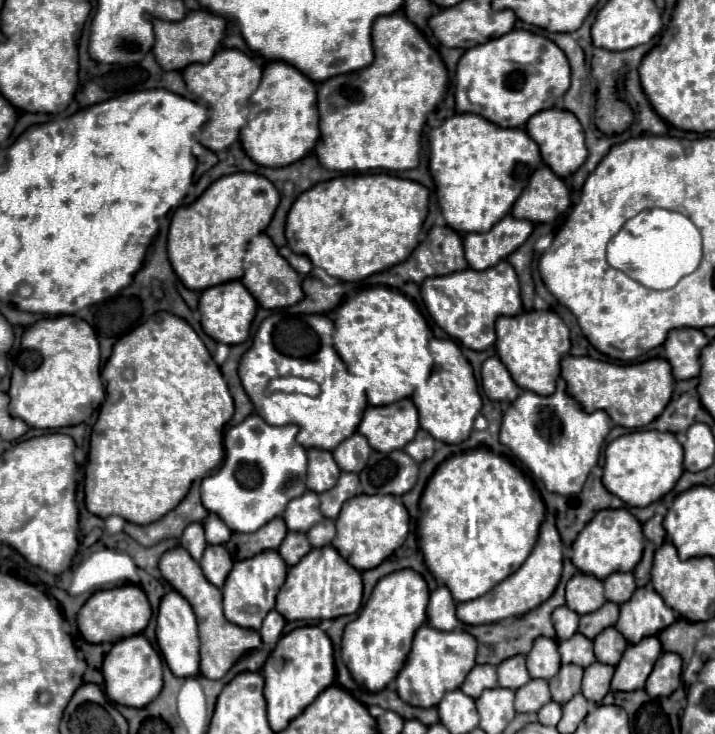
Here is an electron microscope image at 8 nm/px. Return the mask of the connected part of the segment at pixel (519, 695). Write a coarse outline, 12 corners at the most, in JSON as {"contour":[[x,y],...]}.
{"contour":[[546,680],[516,692],[516,712],[538,712],[550,702]]}

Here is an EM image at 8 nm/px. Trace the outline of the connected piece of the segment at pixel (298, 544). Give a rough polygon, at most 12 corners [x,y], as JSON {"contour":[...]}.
{"contour":[[288,532],[278,548],[288,566],[298,564],[312,546],[306,534]]}

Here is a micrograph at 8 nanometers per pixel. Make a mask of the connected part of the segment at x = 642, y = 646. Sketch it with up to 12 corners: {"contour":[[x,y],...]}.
{"contour":[[656,636],[630,644],[612,690],[644,688],[662,648]]}

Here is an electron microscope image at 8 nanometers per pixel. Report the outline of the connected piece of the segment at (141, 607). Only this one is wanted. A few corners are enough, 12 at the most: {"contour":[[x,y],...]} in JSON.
{"contour":[[134,584],[94,592],[78,612],[90,644],[142,634],[152,608]]}

